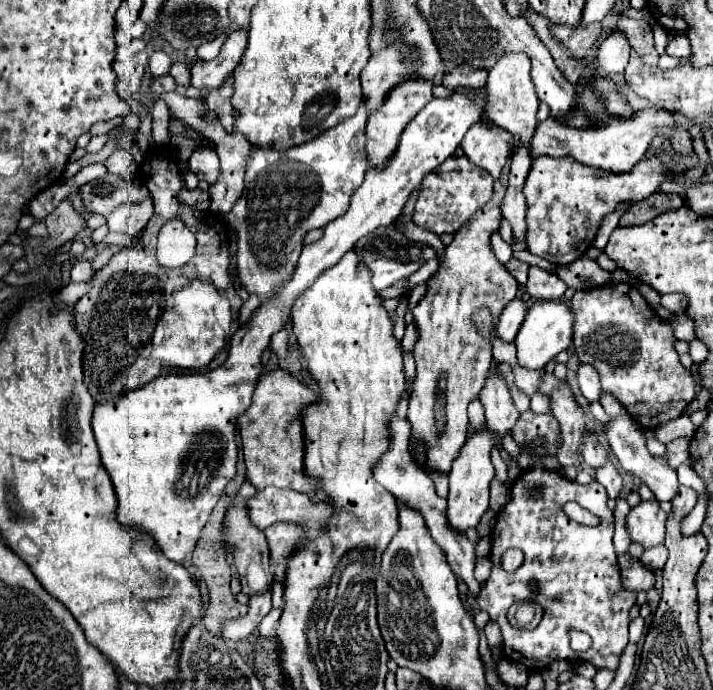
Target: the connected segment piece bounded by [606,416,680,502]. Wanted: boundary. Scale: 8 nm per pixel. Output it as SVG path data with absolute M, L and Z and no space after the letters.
M618 416L614 420L610 420L610 424L606 424L606 438L610 442L610 448L614 450L616 458L620 460L622 468L634 476L638 476L656 496L656 500L664 502L664 500L672 500L678 494L678 478L676 478L676 470L670 468L666 464L666 460L662 458L654 458L650 456L650 452L646 450L644 444L644 436L642 436L642 428L638 428L638 424L630 418L630 416Z

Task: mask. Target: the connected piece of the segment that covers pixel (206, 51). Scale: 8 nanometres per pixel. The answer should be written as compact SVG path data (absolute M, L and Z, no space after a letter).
M222 33L210 42L206 42L199 47L199 59L210 61L214 59L220 52L221 46L227 39L227 34Z

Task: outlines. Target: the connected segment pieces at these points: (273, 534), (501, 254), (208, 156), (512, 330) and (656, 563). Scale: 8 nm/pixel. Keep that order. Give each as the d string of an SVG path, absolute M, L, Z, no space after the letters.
M276 522L270 528L264 530L268 546L270 546L270 560L272 564L280 564L282 560L286 560L286 556L304 542L302 536L302 528L298 528L296 524L288 524L288 522Z
M498 232L492 236L492 250L494 250L496 258L498 258L502 264L506 264L506 262L512 260L512 248L510 248L510 244L506 244L506 242L500 238Z
M198 146L192 152L188 164L190 164L190 172L194 176L198 176L200 180L206 180L208 184L216 182L216 178L218 178L218 156L212 148Z
M512 300L506 306L506 312L502 312L502 320L498 324L498 336L504 342L514 342L524 318L528 312L528 304L524 300Z
M658 544L658 546L654 546L654 548L646 548L646 550L644 550L642 562L644 562L646 566L650 566L650 568L662 568L662 564L666 562L666 556L668 556L666 546L664 546L664 544Z

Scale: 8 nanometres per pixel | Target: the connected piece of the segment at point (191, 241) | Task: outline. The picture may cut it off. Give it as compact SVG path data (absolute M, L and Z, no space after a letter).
M180 218L168 220L158 232L158 264L164 268L184 266L196 252L196 238Z

